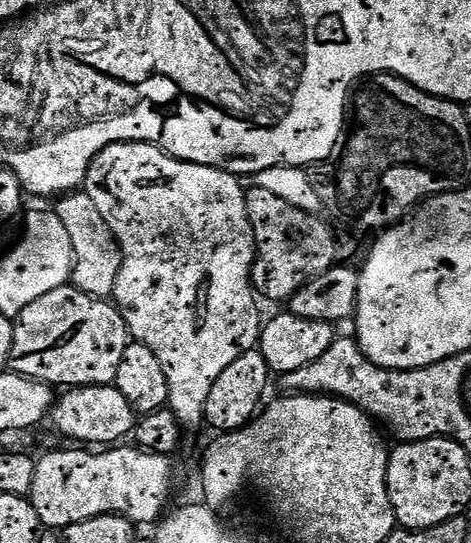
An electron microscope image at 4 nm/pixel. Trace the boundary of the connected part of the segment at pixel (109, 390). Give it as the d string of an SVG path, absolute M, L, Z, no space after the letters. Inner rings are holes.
M116 385L79 386L69 388L56 399L51 411L51 423L65 438L74 438L77 444L92 444L101 448L106 444L117 444L134 433L138 415L127 404L127 396L119 392ZM89 442L94 442L89 443ZM105 442L105 443L104 443ZM97 445L97 446L96 446Z

